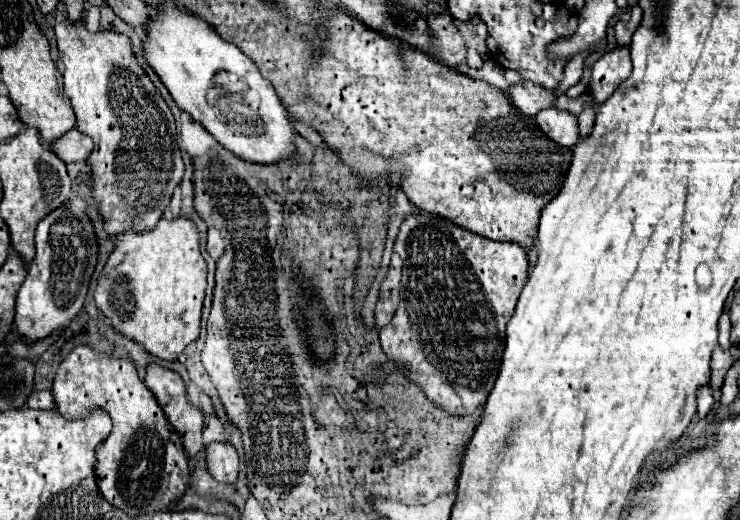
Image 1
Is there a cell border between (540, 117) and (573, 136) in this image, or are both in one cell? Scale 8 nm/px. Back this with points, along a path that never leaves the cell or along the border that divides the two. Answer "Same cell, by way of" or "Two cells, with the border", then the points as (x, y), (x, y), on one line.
Same cell, by way of (567, 124)

